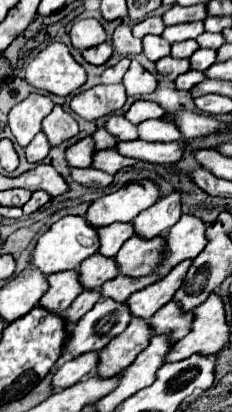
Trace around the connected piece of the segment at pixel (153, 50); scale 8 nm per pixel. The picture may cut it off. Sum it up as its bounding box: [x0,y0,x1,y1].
[143,36,171,62]

